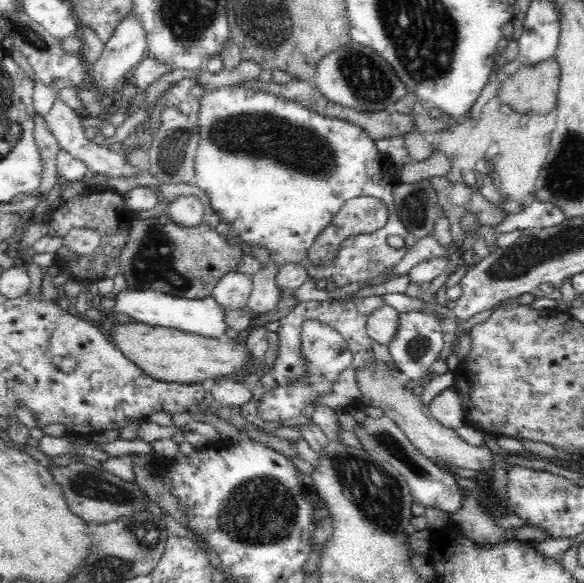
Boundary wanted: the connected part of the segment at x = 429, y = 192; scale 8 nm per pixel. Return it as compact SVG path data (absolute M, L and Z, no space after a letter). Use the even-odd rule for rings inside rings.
M430 178L412 182L412 185L398 184L394 191L396 210L408 234L419 239L433 232L442 210Z

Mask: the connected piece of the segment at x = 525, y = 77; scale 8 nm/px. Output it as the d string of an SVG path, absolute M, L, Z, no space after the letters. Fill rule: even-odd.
M556 58L521 67L501 82L497 96L521 116L546 114L557 106L559 74Z

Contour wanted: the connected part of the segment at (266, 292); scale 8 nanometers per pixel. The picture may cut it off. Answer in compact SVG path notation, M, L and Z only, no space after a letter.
M270 261L266 268L259 269L253 276L253 287L248 301L248 307L257 316L274 309L282 298L283 293L274 285L274 276L278 272L278 266Z

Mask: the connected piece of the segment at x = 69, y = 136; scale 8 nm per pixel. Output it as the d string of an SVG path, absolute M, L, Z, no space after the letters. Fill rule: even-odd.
M57 98L47 114L43 116L45 123L58 141L62 150L69 152L74 158L80 160L89 173L106 174L110 178L127 178L139 173L139 170L127 162L124 153L116 153L112 148L98 145L84 136L84 128L81 125L82 117L75 110L68 107L61 99Z

